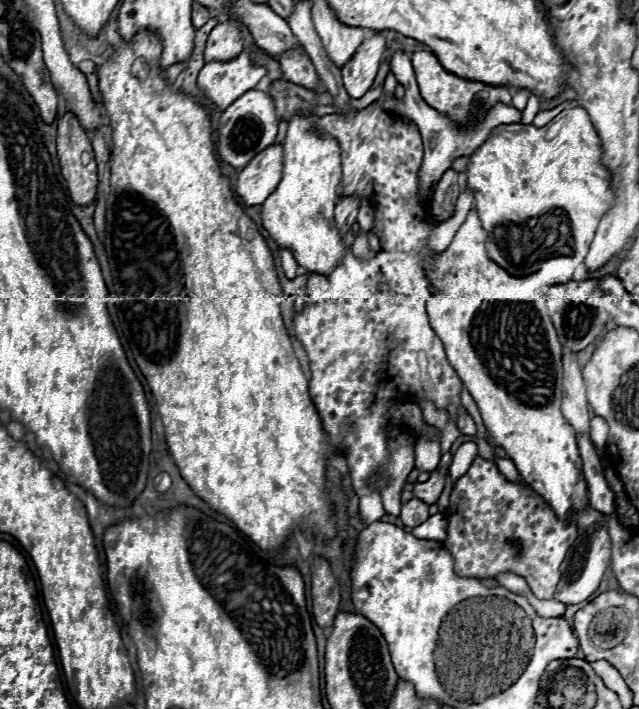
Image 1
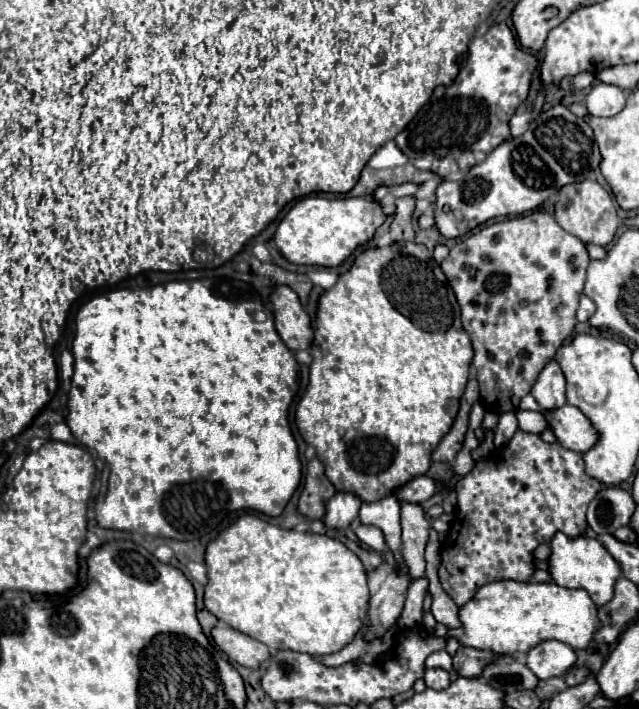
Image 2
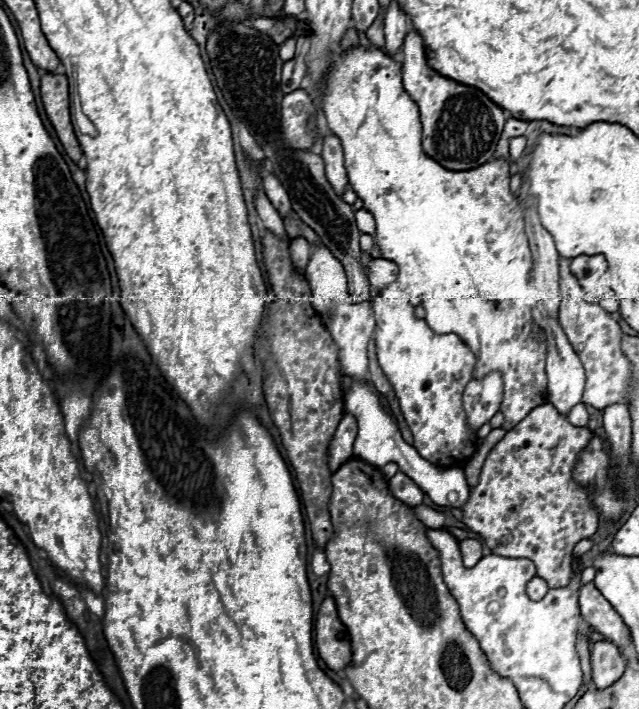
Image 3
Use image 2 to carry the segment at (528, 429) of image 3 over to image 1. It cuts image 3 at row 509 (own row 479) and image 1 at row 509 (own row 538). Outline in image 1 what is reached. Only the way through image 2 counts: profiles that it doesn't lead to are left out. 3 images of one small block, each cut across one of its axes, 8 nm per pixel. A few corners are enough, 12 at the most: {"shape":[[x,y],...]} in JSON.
{"shape":[[480,456],[446,508],[458,576],[552,598],[578,536]]}

